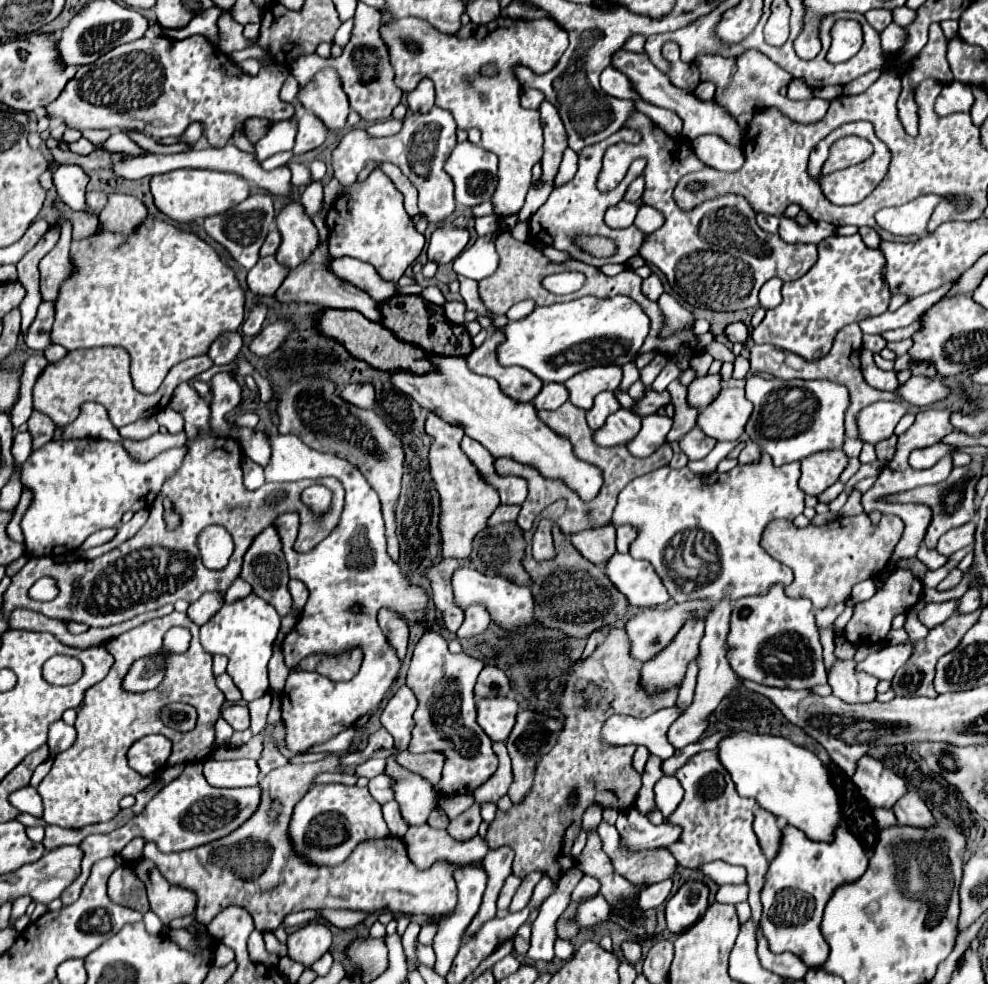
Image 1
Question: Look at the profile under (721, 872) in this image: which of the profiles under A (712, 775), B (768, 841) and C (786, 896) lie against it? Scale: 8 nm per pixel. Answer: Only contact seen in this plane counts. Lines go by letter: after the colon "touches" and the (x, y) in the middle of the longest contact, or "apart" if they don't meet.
A: touches (729, 863)
B: apart
C: apart

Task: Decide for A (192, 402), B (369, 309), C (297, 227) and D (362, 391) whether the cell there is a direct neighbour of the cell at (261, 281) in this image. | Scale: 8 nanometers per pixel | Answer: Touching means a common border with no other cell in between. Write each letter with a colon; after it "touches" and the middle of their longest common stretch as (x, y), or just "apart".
A: apart
B: touches (282, 282)
C: touches (281, 265)
D: apart

